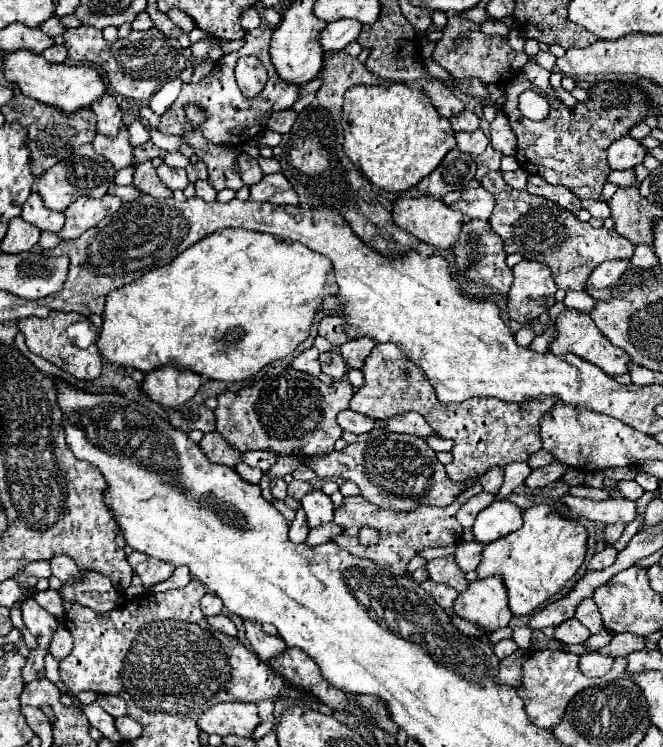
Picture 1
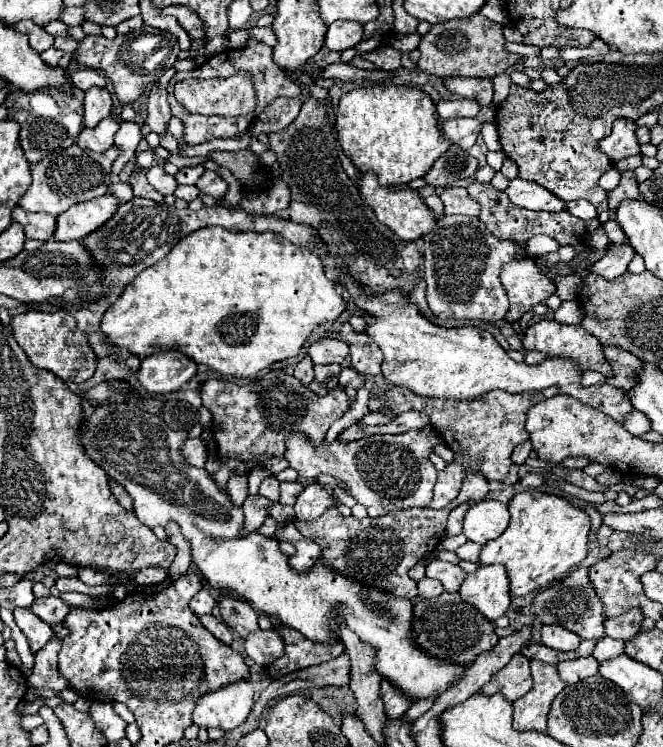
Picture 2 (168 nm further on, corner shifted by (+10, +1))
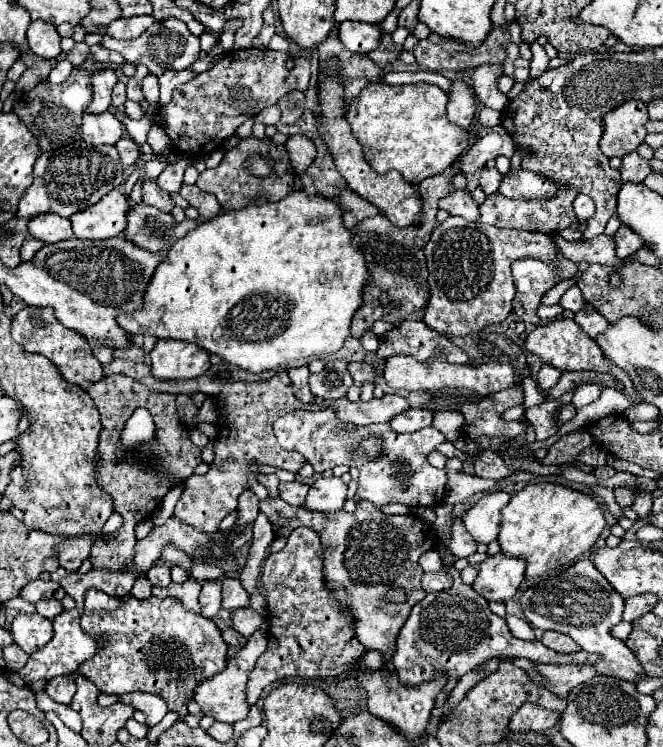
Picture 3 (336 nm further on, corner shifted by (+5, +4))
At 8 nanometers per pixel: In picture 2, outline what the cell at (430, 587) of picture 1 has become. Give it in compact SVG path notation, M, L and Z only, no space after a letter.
M422 578L418 582L418 598L436 598L438 594L442 594L444 588L438 580L432 580L432 578Z

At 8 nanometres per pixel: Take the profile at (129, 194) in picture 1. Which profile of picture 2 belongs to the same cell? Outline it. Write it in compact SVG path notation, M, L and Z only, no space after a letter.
M112 182L112 186L110 186L108 192L114 194L120 202L128 202L128 200L132 200L132 190L130 190L130 186L128 186L126 182Z

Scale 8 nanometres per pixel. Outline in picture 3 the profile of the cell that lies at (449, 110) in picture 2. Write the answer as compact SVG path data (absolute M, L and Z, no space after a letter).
M481 65L465 71L469 79L473 79L473 89L481 105L503 111L507 105L507 97L497 89L497 81L505 75L503 65Z

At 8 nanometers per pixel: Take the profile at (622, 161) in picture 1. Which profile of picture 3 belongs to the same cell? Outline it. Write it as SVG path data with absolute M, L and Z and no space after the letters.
M629 99L627 103L605 113L605 131L599 141L601 153L607 157L621 157L635 151L647 135L647 119L647 107L639 99Z

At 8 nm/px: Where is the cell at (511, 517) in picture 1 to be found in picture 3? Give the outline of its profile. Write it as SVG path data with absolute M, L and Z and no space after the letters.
M493 491L483 495L461 519L467 533L477 543L491 543L499 535L501 509L507 505L511 495L507 491Z

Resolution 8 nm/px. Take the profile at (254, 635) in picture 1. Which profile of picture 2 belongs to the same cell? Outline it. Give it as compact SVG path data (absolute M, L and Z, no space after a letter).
M220 596L220 614L224 618L224 622L236 630L242 638L248 638L254 630L258 630L258 614L256 610L242 602L242 600L234 600L230 596Z

